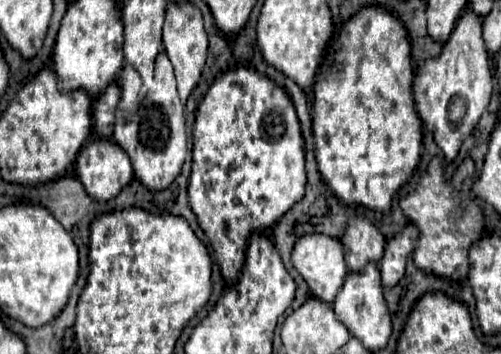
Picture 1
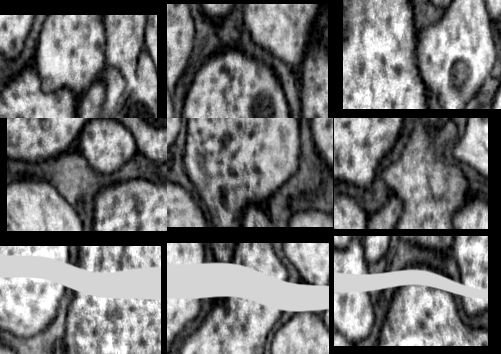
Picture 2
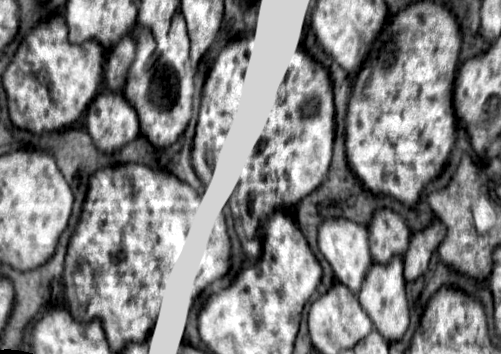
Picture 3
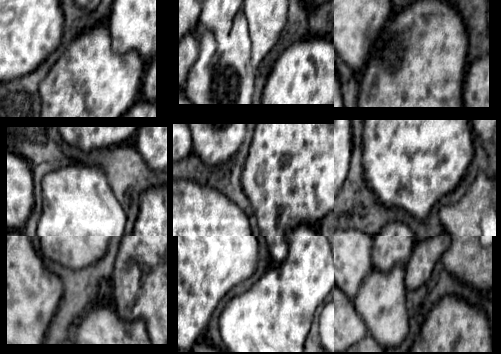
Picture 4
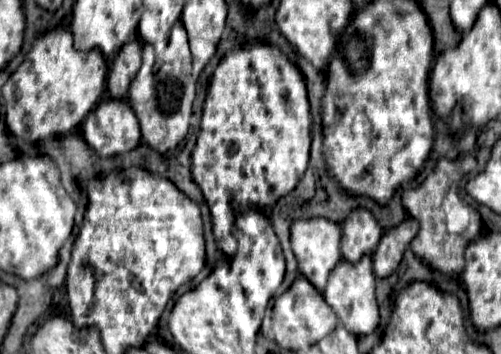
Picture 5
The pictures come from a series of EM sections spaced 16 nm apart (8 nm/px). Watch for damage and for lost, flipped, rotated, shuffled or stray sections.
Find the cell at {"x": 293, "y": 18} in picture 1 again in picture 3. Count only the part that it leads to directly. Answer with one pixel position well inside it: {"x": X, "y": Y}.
{"x": 353, "y": 6}

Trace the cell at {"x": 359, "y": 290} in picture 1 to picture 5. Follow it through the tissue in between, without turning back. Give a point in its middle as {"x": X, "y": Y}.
{"x": 351, "y": 290}

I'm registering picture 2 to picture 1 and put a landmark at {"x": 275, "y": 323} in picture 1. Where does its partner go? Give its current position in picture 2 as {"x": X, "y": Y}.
{"x": 265, "y": 339}

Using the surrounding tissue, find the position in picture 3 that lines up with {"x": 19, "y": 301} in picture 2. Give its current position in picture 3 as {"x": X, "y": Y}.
{"x": 19, "y": 233}

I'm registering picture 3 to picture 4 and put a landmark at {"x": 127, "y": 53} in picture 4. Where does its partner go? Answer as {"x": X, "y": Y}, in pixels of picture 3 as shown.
{"x": 86, "y": 41}

